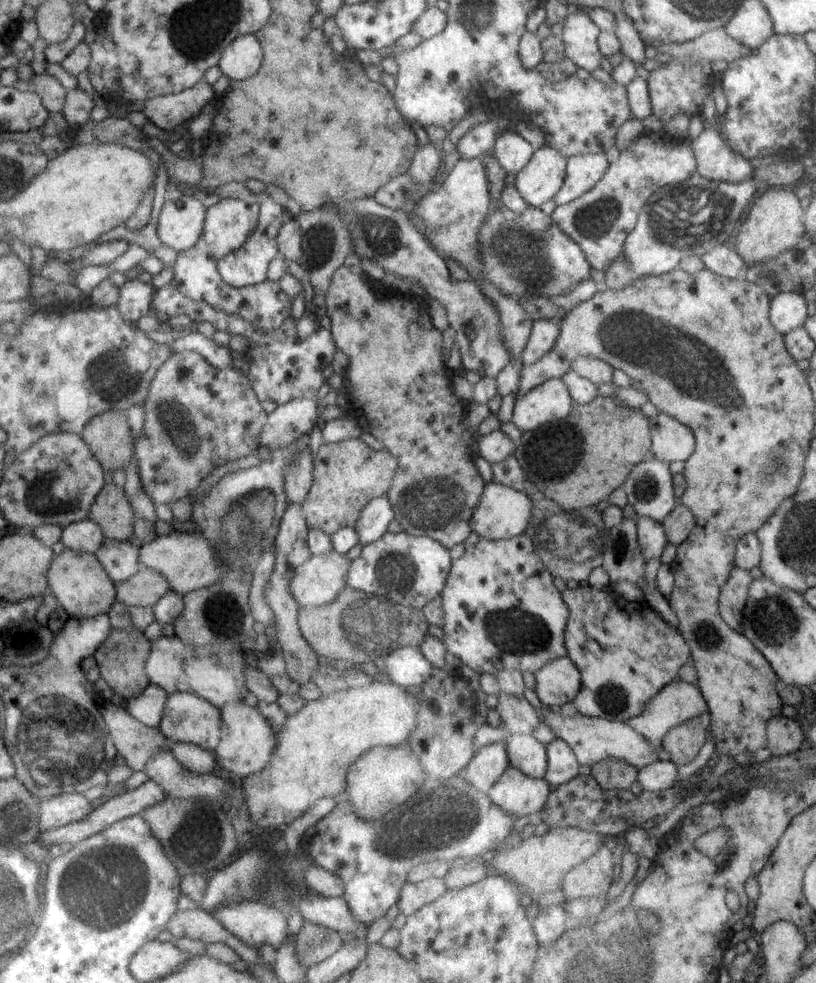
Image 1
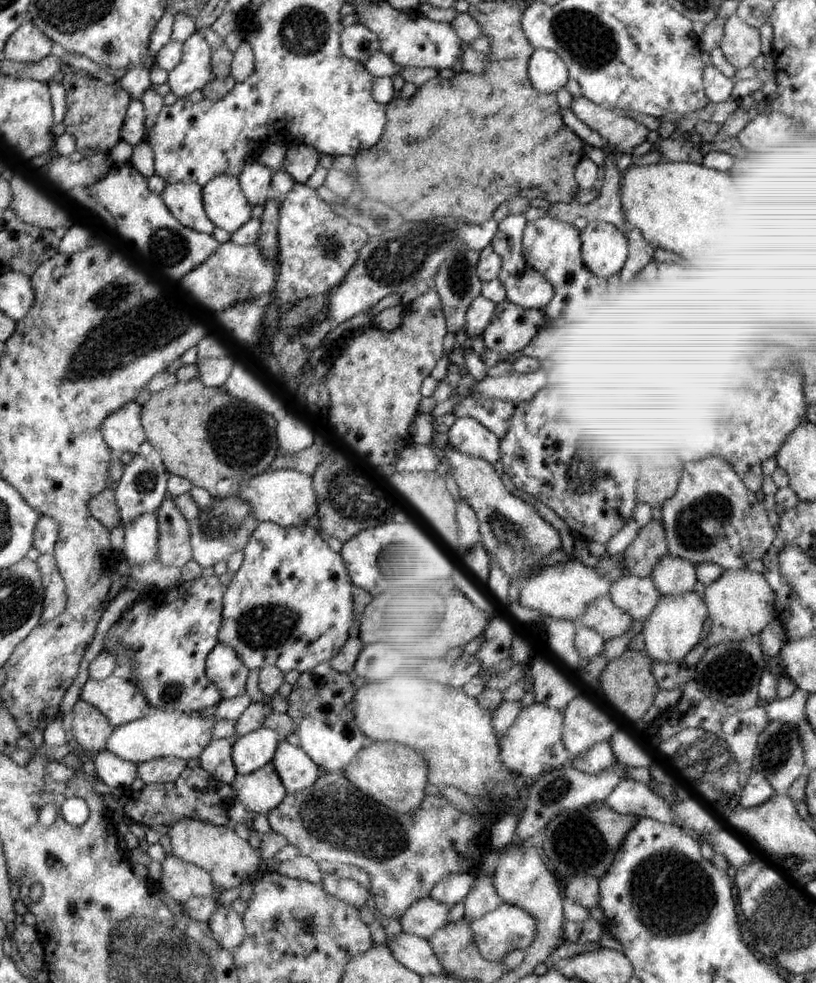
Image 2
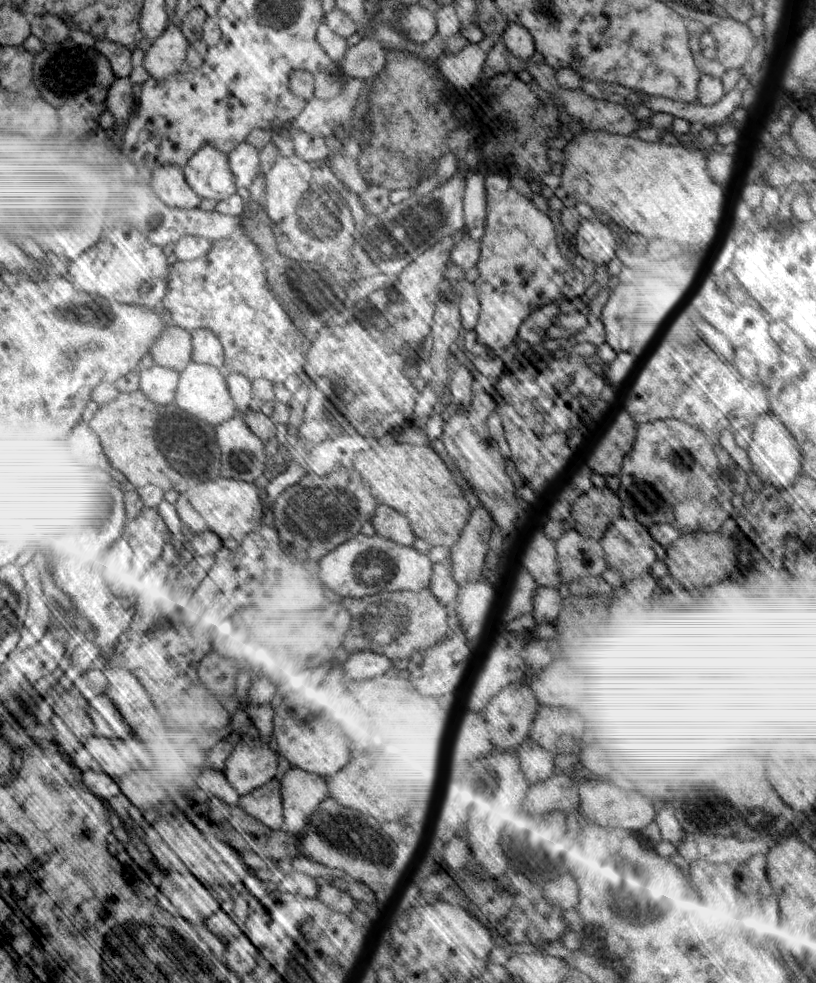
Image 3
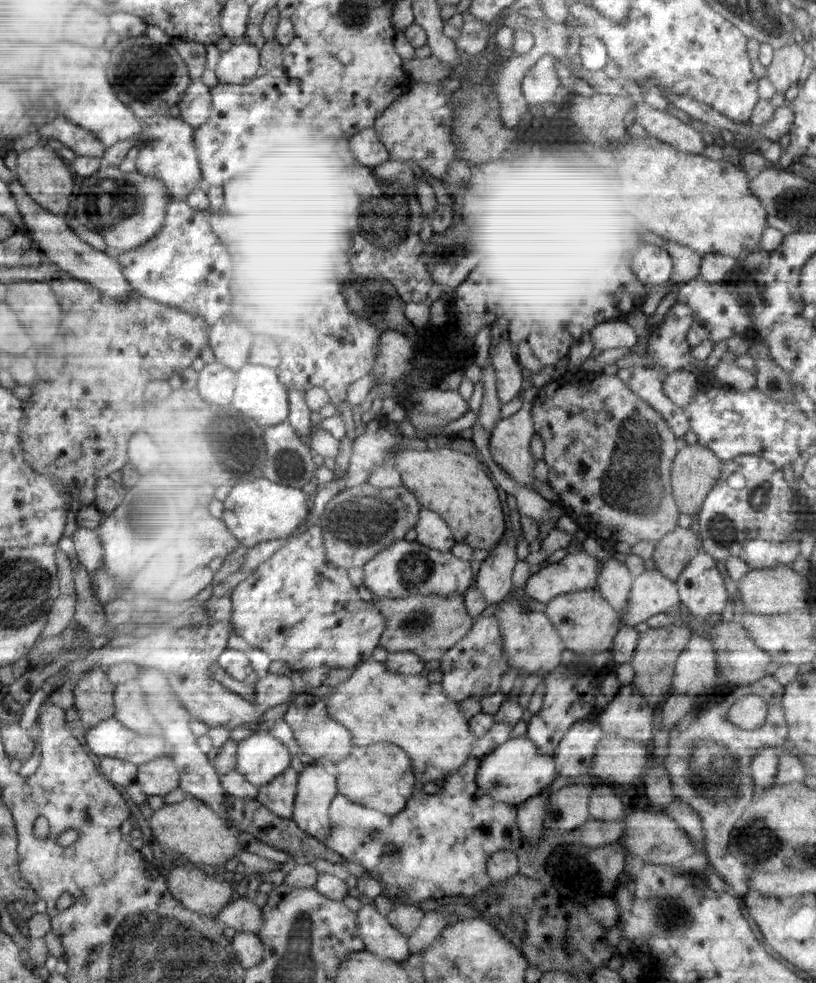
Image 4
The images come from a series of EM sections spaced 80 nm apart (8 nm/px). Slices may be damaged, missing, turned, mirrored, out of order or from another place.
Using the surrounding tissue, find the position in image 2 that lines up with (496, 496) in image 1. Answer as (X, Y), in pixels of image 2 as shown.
(298, 482)

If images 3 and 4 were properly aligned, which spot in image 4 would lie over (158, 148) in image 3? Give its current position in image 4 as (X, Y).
(227, 150)

